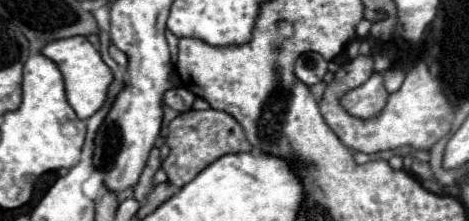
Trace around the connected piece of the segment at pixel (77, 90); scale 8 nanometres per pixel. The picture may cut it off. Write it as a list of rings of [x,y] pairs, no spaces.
[[[69,37],[65,41],[51,41],[49,45],[45,45],[43,55],[59,65],[65,79],[67,101],[77,113],[77,117],[89,119],[91,115],[95,115],[107,99],[107,89],[113,81],[113,71],[105,65],[101,53],[91,45],[91,41],[87,37]]]

